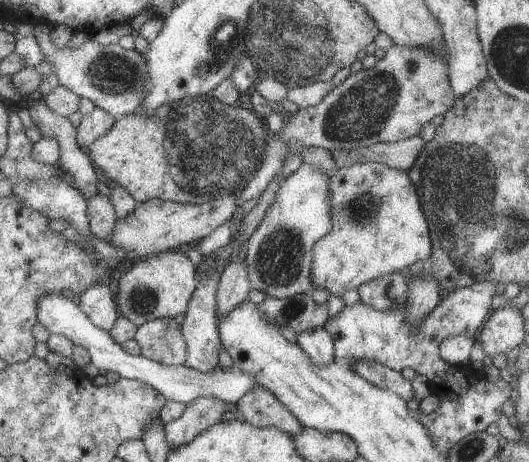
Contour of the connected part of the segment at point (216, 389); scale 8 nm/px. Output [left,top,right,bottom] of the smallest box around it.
[36,292,260,405]

